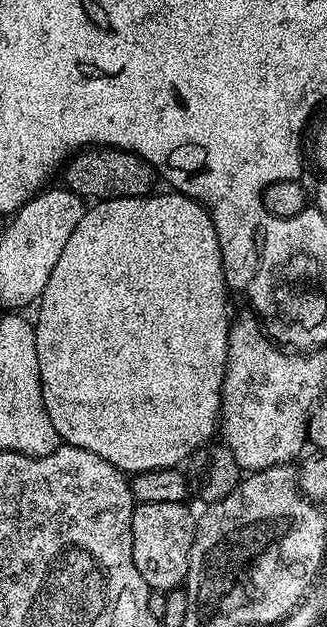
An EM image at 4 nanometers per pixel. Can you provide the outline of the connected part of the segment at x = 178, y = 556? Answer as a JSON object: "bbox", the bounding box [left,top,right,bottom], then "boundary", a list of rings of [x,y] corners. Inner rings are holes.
{"bbox":[132,502,195,593],"boundary":[[[148,502],[135,503],[132,514],[132,562],[140,570],[140,578],[156,592],[168,593],[183,587],[188,574],[188,562],[194,541],[195,513],[186,509],[185,503]]]}

